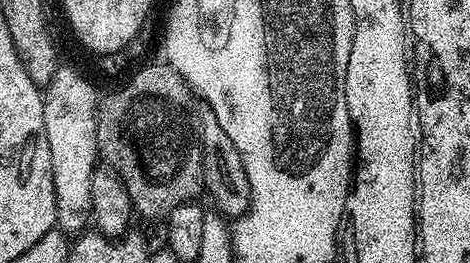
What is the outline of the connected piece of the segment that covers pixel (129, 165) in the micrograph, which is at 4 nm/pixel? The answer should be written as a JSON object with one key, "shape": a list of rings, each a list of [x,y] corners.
{"shape":[[[167,62],[161,64],[142,63],[142,68],[130,78],[129,84],[122,86],[118,92],[113,92],[109,97],[100,101],[97,109],[97,150],[100,159],[103,161],[104,167],[108,171],[113,172],[121,181],[123,186],[127,186],[127,194],[133,203],[133,211],[138,217],[147,216],[146,218],[165,218],[168,217],[171,210],[175,210],[175,206],[183,206],[184,204],[196,201],[197,195],[205,192],[205,175],[203,174],[203,154],[201,153],[201,138],[199,135],[199,124],[195,119],[195,108],[193,112],[194,93],[191,91],[185,78],[180,76],[177,70]]]}

